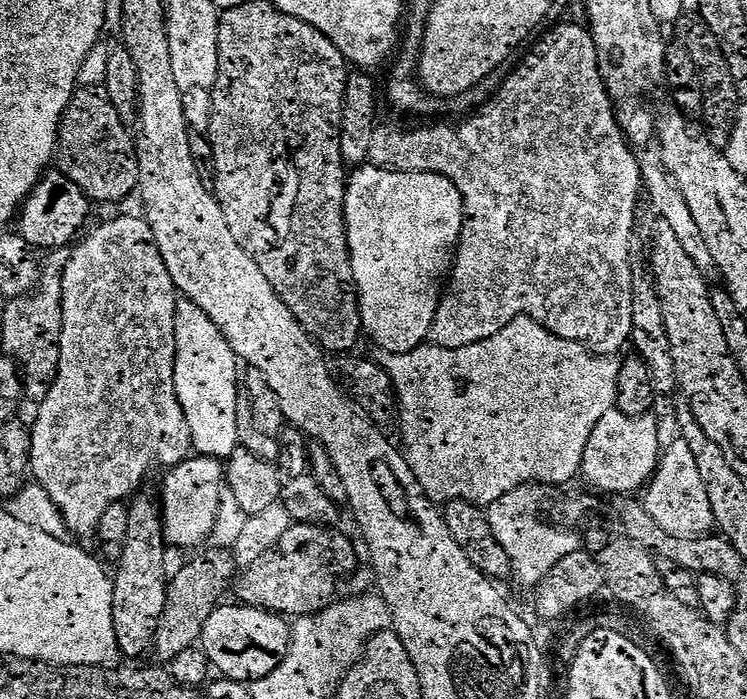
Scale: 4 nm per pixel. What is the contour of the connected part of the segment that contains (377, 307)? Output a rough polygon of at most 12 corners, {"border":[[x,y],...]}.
{"border":[[368,162],[344,234],[363,331],[429,339],[464,225],[445,176]]}

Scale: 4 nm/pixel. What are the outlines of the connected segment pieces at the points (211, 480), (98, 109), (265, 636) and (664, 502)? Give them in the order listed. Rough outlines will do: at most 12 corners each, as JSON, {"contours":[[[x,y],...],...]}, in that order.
{"contours":[[[193,454],[163,474],[165,541],[205,543],[225,465]],[[96,90],[60,120],[54,164],[92,202],[138,188],[125,121]],[[221,603],[199,643],[221,677],[255,682],[288,653],[285,617]],[[683,438],[643,489],[657,527],[706,536],[716,519]]]}

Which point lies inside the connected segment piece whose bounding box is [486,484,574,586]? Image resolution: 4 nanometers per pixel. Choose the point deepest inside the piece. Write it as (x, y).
(533, 547)

